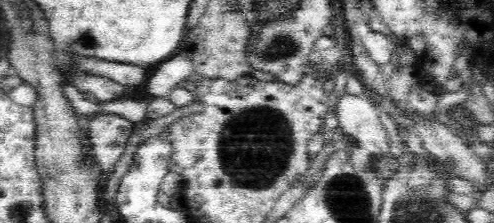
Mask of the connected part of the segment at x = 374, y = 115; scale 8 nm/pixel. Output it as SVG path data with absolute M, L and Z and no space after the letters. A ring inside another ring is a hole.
M345 94L334 108L338 128L352 135L371 155L389 153L389 136L379 122L377 105L364 96Z

